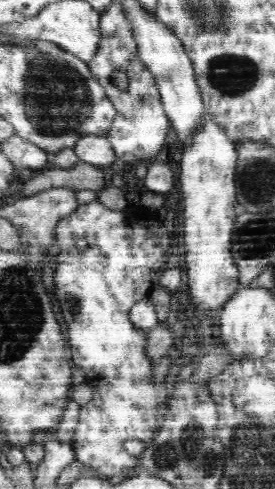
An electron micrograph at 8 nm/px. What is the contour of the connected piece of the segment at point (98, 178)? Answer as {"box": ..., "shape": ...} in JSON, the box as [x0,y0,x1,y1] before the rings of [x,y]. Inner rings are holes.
{"box":[21,161,107,197],"shape":[[[79,161],[72,168],[52,167],[35,172],[33,177],[21,184],[21,197],[31,197],[44,190],[66,188],[73,192],[91,190],[99,192],[107,187],[105,175],[99,168]]]}

